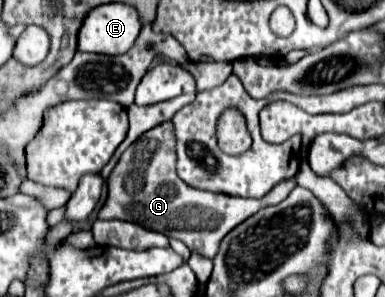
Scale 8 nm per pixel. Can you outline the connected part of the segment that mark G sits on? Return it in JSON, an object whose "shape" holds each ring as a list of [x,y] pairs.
{"shape":[[[168,120],[152,128],[152,132],[140,136],[140,140],[136,140],[136,144],[130,144],[128,150],[122,154],[116,168],[108,176],[108,198],[98,212],[98,218],[118,218],[142,224],[144,228],[152,228],[154,232],[162,232],[168,238],[184,242],[192,252],[196,250],[204,258],[214,258],[222,238],[232,228],[254,216],[258,210],[280,204],[294,186],[294,178],[284,180],[284,184],[278,184],[276,188],[272,188],[272,192],[268,192],[268,196],[262,196],[260,200],[232,198],[190,188],[176,174],[176,134],[172,120]]]}

